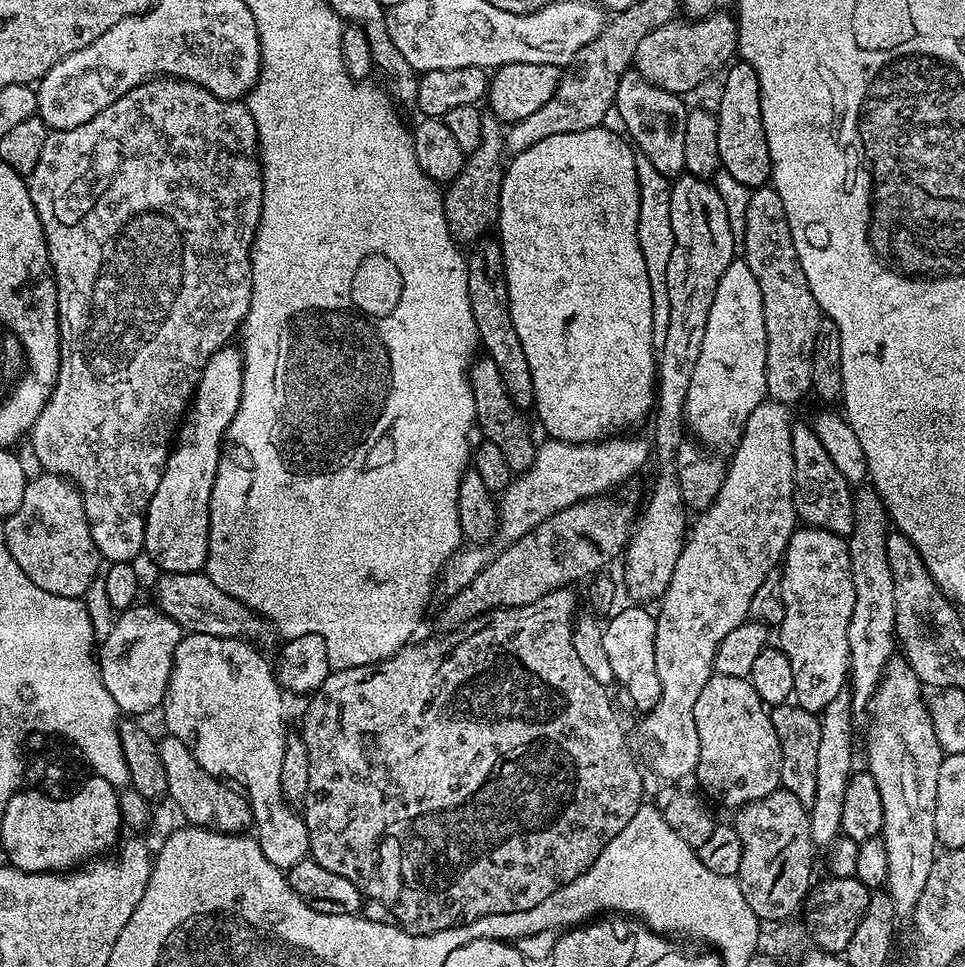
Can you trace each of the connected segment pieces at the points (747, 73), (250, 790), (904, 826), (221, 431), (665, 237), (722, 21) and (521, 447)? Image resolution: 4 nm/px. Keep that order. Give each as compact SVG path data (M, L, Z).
M736 62L723 76L724 89L720 92L720 109L715 109L714 112L718 122L720 168L750 190L765 187L772 179L772 163L770 146L766 142L766 130L762 126L762 98L758 74L754 66Z
M189 632L181 635L178 646L174 650L174 658L172 659L172 669L168 678L168 688L164 691L164 703L162 705L162 713L164 712L164 724L167 731L174 737L181 740L190 750L190 754L194 754L194 758L202 766L202 770L206 770L212 776L218 776L221 780L235 786L239 791L243 792L248 798L248 805L252 811L252 822L254 825L254 838L259 842L262 854L266 854L266 858L274 867L287 870L293 868L298 862L302 862L310 852L308 846L308 831L304 825L303 815L293 805L284 799L282 794L282 754L284 753L284 737L286 735L286 727L284 728L284 700L282 689L277 683L276 673L271 663L264 661L264 656L259 652L259 647L253 646L247 640L235 640L234 638L220 638L214 634L198 634L197 632Z
M893 655L884 667L884 673L876 682L876 692L872 695L870 713L872 721L868 724L868 764L866 771L878 782L878 794L882 797L882 839L886 854L890 857L890 870L886 891L891 896L896 915L900 918L911 917L918 906L918 898L926 887L926 878L930 878L930 866L934 866L938 855L936 831L934 830L934 810L938 802L938 770L945 758L935 737L931 724L926 692L920 680L915 676L903 655Z
M225 346L212 355L210 362L202 370L202 378L196 387L196 395L190 401L186 419L179 425L174 447L168 453L168 461L162 474L162 482L158 482L158 490L154 490L154 498L150 498L148 512L144 515L144 552L161 569L161 573L198 572L208 561L208 511L210 510L210 494L214 486L214 478L218 470L218 462L222 445L225 443L228 427L240 405L242 396L242 374L244 373L244 357L239 347Z
M645 156L636 157L636 177L640 191L638 206L638 242L642 246L642 258L646 258L646 270L650 274L652 291L652 347L660 349L666 342L666 330L670 326L670 298L666 294L666 262L674 250L674 230L670 226L670 190L669 177L658 174Z
M716 12L702 20L677 18L671 24L658 26L658 30L650 30L650 34L638 42L634 71L662 90L689 94L699 84L706 83L716 71L719 73L737 55L738 24L730 17L728 12Z
M486 354L473 359L468 370L468 385L472 388L474 410L476 411L475 427L485 441L498 450L502 450L506 462L512 467L513 473L519 474L530 467L536 456L537 445L532 444L532 432L528 429L528 420L523 411L508 396L506 386L502 382L502 374L498 374L498 366Z

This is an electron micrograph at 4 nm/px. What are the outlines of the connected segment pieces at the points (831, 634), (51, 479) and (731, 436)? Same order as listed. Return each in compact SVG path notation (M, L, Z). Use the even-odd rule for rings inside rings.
M797 527L782 557L782 571L779 576L778 591L784 603L784 617L778 626L778 647L786 654L786 658L790 658L790 670L794 674L792 694L795 703L807 712L819 714L845 689L850 674L848 631L850 614L854 614L854 582L850 574L847 539L821 528Z
M41 471L40 476L33 475L26 486L26 494L14 514L3 521L2 535L6 538L6 546L14 558L16 565L30 578L35 586L40 586L55 596L66 598L87 597L88 587L97 583L102 572L102 557L98 546L94 546L94 538L90 534L90 526L86 518L84 503L80 492L70 480L56 476L53 472Z
M744 258L726 266L726 274L714 290L714 303L706 318L702 354L686 390L684 418L686 428L705 449L717 450L735 445L744 431L744 423L764 403L767 392L767 336L763 317L762 291Z

